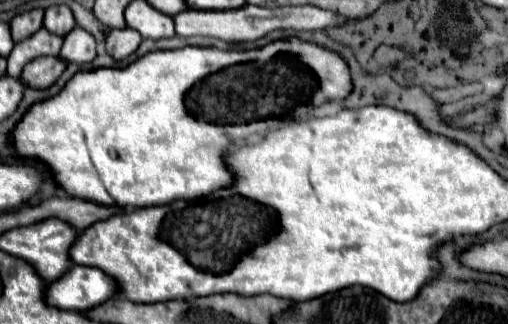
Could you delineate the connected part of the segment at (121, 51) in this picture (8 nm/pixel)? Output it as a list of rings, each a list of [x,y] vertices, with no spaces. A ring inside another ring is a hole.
[[[112,29],[106,37],[106,51],[108,55],[112,55],[114,59],[124,59],[128,55],[132,55],[142,43],[142,37],[138,31],[134,29]]]

